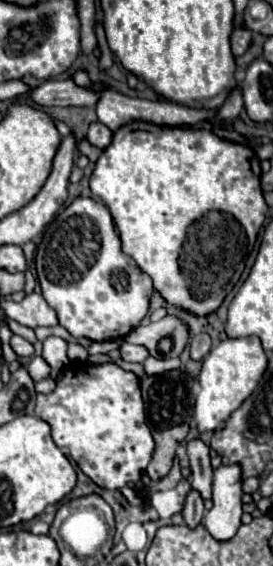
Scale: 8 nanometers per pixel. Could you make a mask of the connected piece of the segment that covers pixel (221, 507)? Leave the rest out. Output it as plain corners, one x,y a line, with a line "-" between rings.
220,466
214,470
214,506
202,524
218,542
228,542
242,526
242,476
238,466

